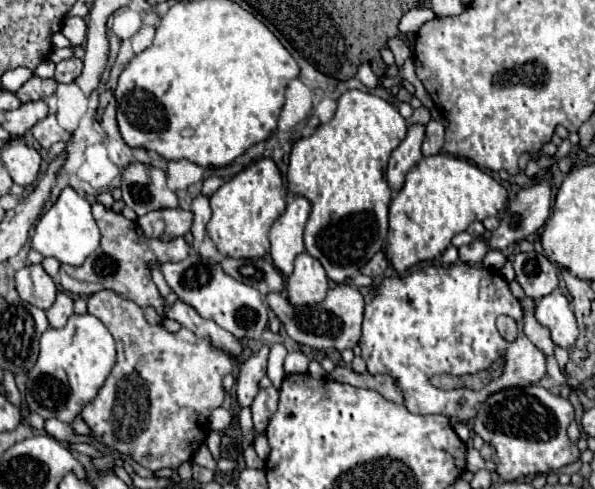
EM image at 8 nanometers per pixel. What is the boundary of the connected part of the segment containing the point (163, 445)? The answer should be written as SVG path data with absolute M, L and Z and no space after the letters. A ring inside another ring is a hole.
M111 290L91 294L87 298L87 308L89 314L97 316L115 338L117 364L113 366L105 384L99 388L93 402L81 410L81 418L89 424L89 428L99 440L119 450L121 454L131 456L137 464L149 470L177 468L181 462L191 460L191 456L197 452L197 448L205 442L209 434L209 414L223 402L225 392L221 382L223 376L231 374L233 370L231 358L223 356L223 352L219 350L209 348L205 340L193 336L193 332L187 328L181 328L173 334L167 332L161 324L151 326L145 320L143 310L135 302L123 300Z

